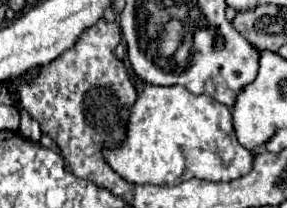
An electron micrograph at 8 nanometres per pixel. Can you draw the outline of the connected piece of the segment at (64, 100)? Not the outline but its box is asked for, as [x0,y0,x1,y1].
[20,18,136,188]

